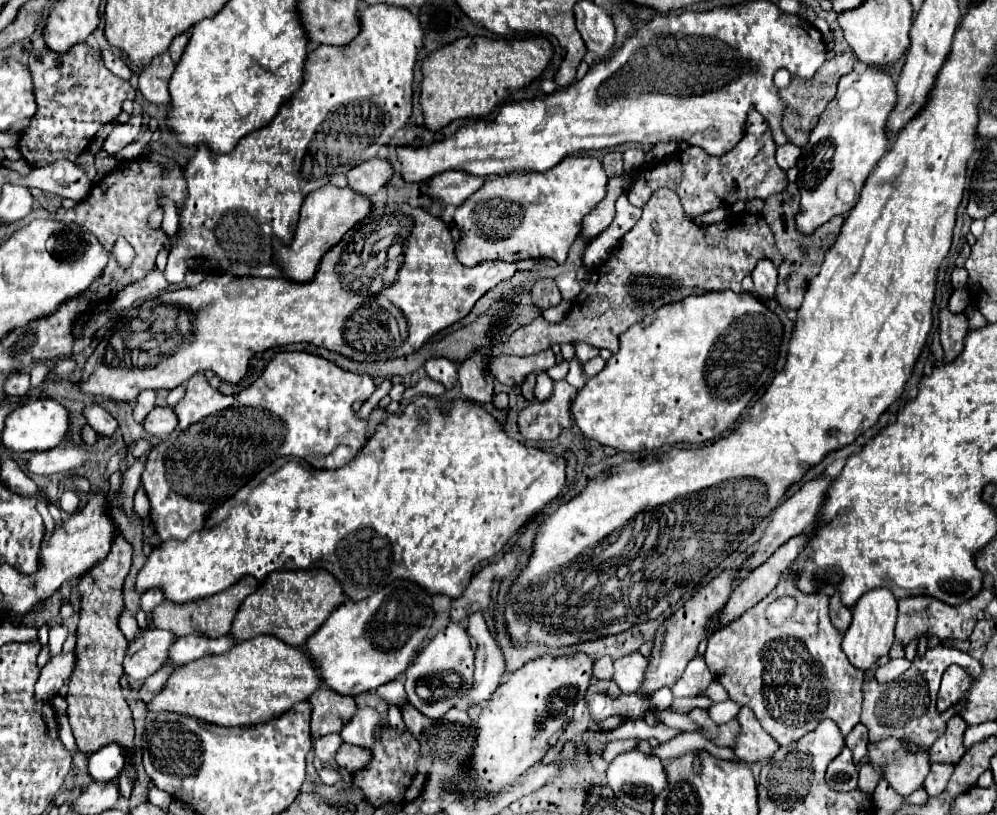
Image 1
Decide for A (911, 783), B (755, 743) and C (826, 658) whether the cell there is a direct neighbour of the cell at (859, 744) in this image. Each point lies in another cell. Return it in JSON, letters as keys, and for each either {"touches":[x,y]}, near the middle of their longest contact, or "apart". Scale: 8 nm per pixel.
{"A":{"touches":[867,751]},"B":"apart","C":{"touches":[852,727]}}

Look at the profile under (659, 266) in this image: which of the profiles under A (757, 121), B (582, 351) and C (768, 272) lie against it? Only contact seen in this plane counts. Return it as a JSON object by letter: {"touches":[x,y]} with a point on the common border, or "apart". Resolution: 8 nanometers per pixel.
{"A":{"touches":[676,196]},"B":{"touches":[587,343]},"C":{"touches":[763,260]}}

